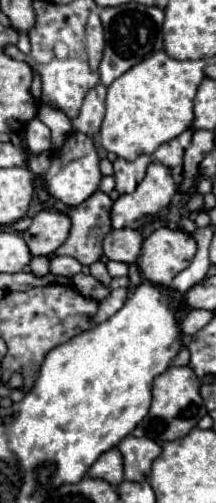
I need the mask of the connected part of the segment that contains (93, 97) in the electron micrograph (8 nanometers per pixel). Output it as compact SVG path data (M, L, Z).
M103 83L95 85L93 89L89 89L85 103L81 107L79 119L73 121L73 127L85 135L95 135L101 127L101 121L105 117L105 95L107 95L107 87Z

